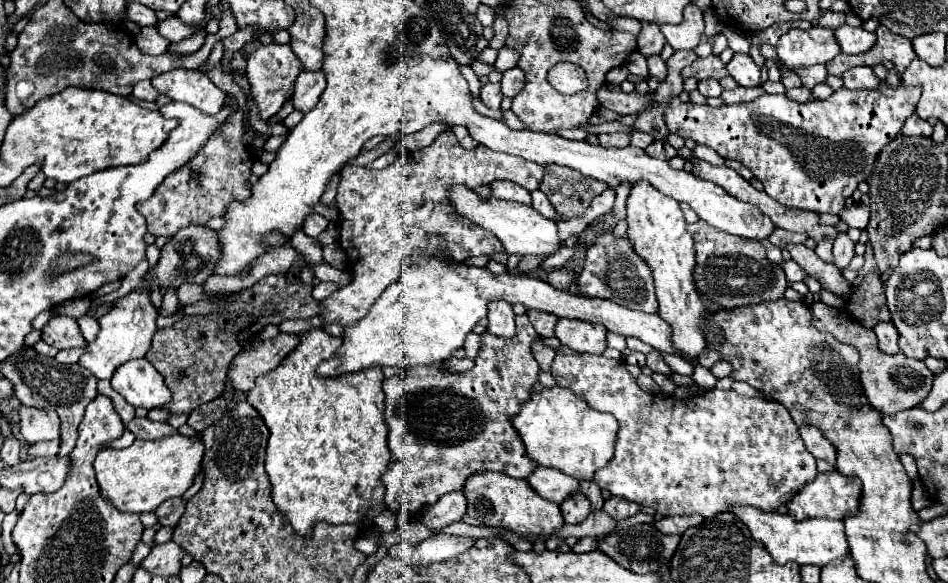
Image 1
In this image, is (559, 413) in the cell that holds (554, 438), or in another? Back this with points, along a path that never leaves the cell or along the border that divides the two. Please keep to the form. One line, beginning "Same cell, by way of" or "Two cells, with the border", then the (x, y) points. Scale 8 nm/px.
Same cell, by way of (558, 427)

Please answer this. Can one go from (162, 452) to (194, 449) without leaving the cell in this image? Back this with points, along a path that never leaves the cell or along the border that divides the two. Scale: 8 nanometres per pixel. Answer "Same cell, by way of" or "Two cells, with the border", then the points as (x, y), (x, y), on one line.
Same cell, by way of (192, 451)

